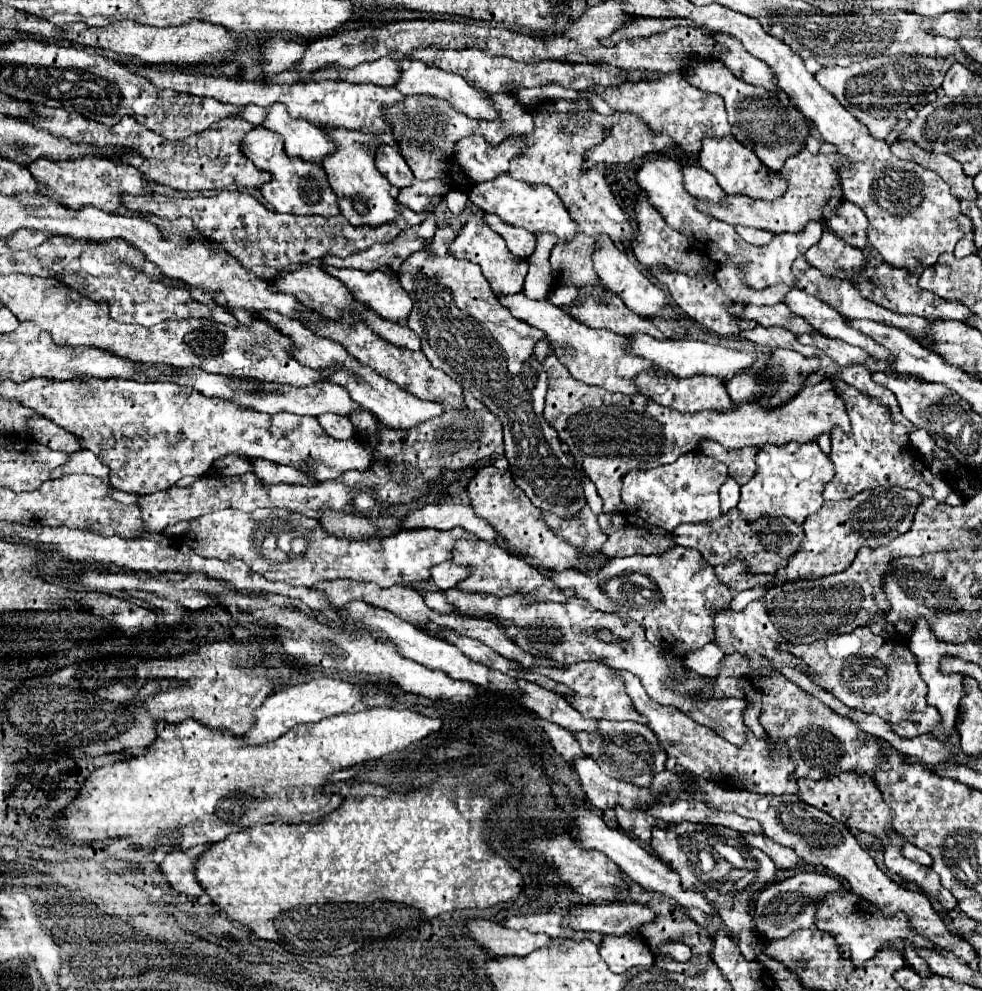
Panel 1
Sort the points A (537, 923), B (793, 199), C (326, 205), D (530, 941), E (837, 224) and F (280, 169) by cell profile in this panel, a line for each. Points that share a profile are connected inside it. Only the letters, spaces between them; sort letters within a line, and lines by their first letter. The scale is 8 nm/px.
A
B
C F
D
E

